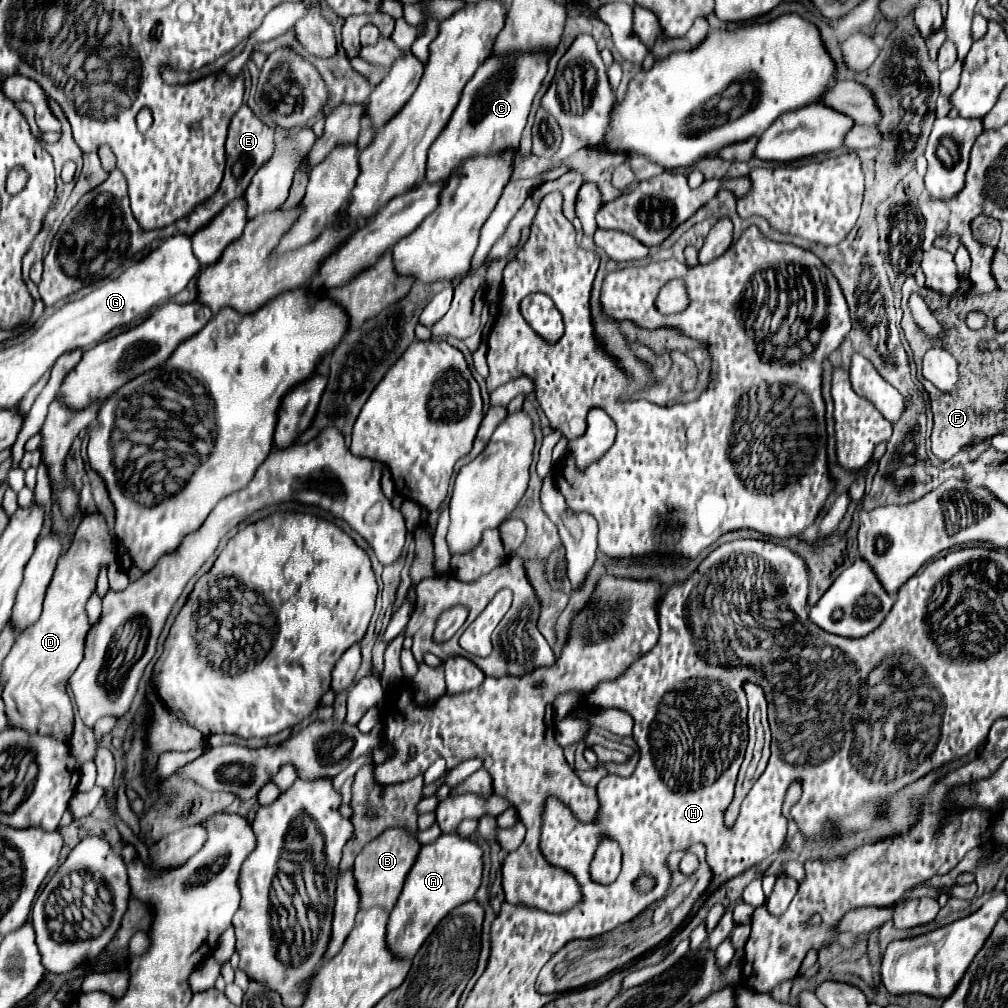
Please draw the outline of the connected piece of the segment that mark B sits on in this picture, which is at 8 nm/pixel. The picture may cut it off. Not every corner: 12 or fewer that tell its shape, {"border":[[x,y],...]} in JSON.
{"border":[[388,830],[356,856],[360,908],[390,912],[420,844]]}

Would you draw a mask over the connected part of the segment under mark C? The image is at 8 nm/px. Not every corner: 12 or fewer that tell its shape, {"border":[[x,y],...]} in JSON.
{"border":[[486,58],[426,180],[518,146],[548,58]]}

